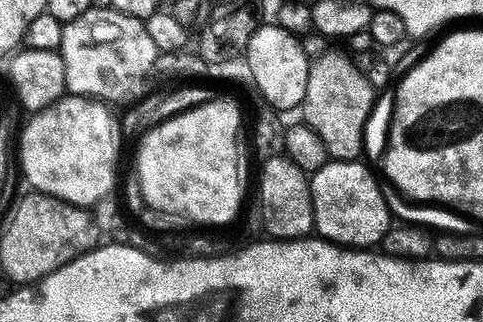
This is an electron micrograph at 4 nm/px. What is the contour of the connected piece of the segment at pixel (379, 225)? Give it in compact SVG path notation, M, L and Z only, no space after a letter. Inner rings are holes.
M333 159L326 162L324 167L320 167L314 173L309 174L310 178L310 194L312 195L312 207L314 208L314 227L317 236L333 241L336 245L343 247L378 247L381 246L384 235L390 229L392 224L392 214L388 207L388 203L385 202L384 195L381 194L381 187L379 178L374 178L374 173L368 166L362 165L361 160L357 161L335 161Z

